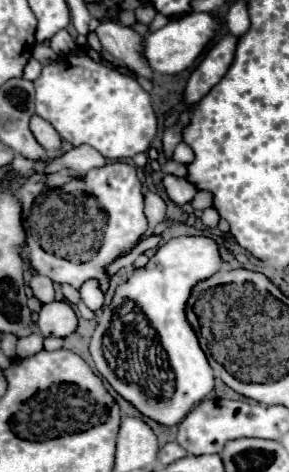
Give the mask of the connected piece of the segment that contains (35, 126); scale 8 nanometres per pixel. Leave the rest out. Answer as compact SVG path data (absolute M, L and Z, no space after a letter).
M37 114L31 116L31 124L29 124L35 140L47 150L47 152L57 152L61 148L61 138L57 134L57 130L43 118L39 118Z

